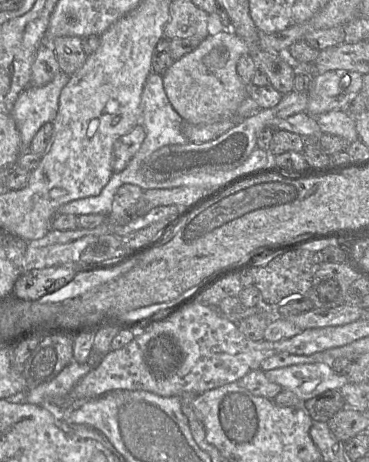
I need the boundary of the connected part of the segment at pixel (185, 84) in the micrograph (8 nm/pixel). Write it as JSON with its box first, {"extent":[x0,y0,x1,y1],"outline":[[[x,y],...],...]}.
{"extent":[163,29,249,125],"outline":[[[231,29],[209,35],[190,53],[173,61],[163,77],[167,98],[181,118],[193,125],[206,125],[232,118],[247,97],[246,85],[237,73],[239,58],[249,53],[247,44]]]}

